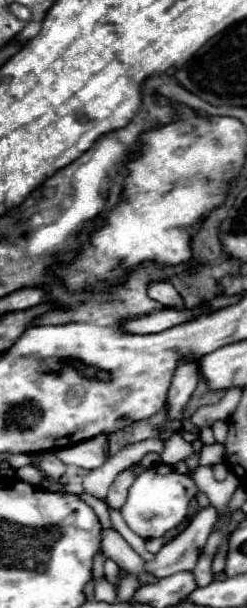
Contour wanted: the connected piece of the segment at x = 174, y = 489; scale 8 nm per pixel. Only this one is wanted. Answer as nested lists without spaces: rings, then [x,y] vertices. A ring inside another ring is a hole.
[[[154,464],[134,480],[128,490],[128,500],[120,512],[130,530],[136,532],[140,538],[158,538],[164,536],[168,530],[176,528],[186,518],[186,508],[196,492],[198,486],[188,474],[178,474],[168,464]]]

